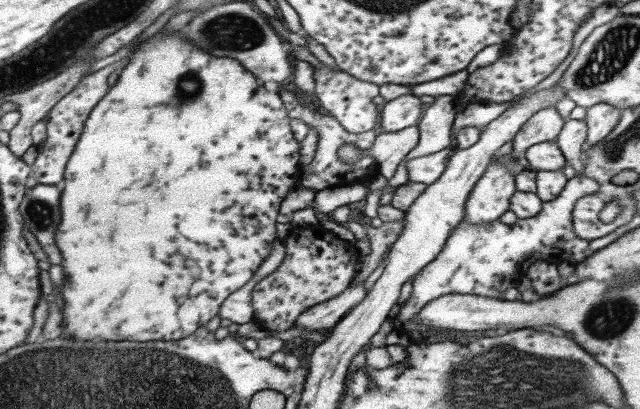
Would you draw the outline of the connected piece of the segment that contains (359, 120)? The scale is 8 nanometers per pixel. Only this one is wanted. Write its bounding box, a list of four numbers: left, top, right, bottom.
[314,64,381,133]

